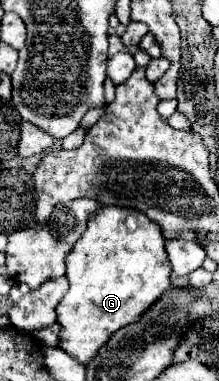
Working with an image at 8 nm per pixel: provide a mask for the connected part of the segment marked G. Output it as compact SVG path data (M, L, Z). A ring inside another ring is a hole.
M101 206L67 256L69 290L57 306L61 348L81 364L93 360L111 332L137 320L171 286L171 272L159 224L135 208Z

